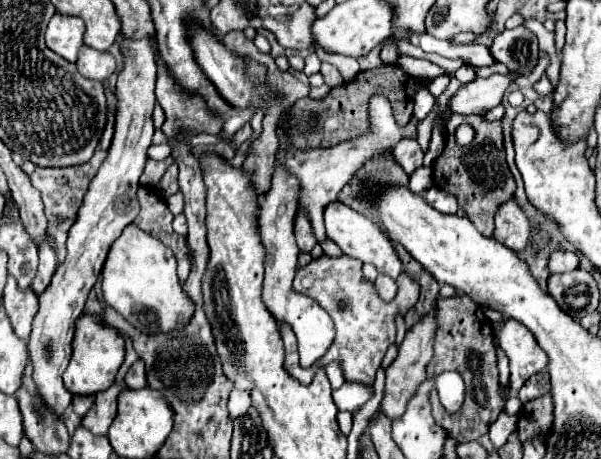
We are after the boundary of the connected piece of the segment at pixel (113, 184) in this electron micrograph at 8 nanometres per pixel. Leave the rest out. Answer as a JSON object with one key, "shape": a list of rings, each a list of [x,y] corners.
{"shape":[[[149,37],[143,39],[119,39],[117,41],[123,53],[123,69],[117,77],[117,87],[115,87],[115,133],[113,133],[113,141],[107,153],[107,159],[103,161],[103,165],[99,167],[97,175],[93,177],[93,181],[89,183],[89,189],[85,193],[85,201],[79,209],[79,217],[75,221],[75,225],[69,231],[69,239],[67,239],[67,259],[57,267],[51,285],[43,291],[43,295],[39,297],[39,311],[33,319],[33,331],[31,331],[31,339],[29,339],[29,355],[31,355],[31,367],[33,367],[33,383],[37,387],[37,395],[43,399],[43,403],[49,407],[49,411],[57,417],[63,417],[65,409],[71,405],[71,393],[67,391],[67,387],[61,381],[61,373],[65,371],[69,359],[71,359],[71,341],[73,341],[73,329],[75,329],[75,319],[83,313],[87,295],[91,291],[91,287],[97,281],[97,275],[103,269],[105,257],[113,245],[113,241],[121,235],[123,227],[127,227],[129,223],[133,223],[133,219],[139,215],[139,201],[137,201],[137,185],[139,185],[139,177],[143,173],[145,161],[147,161],[147,149],[151,145],[151,137],[153,137],[153,107],[155,107],[155,79],[157,79],[157,47],[155,41]]]}

